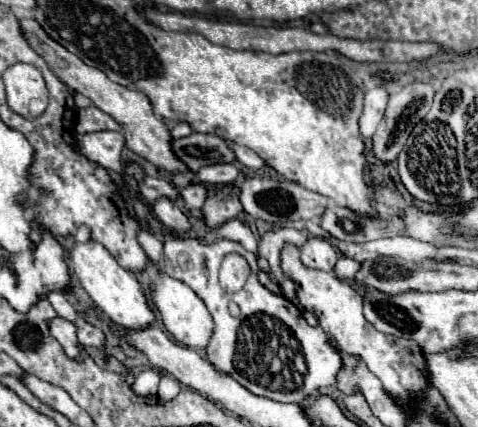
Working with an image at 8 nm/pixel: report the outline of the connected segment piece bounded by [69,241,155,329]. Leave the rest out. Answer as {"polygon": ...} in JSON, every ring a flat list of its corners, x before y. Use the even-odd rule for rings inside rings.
{"polygon":[[97,241,73,243,69,251,69,263,71,263,71,271,77,275,87,295,113,323,123,325,127,329,143,329,155,323,155,313,149,309,143,289,137,283,133,271,123,269,101,243]]}

